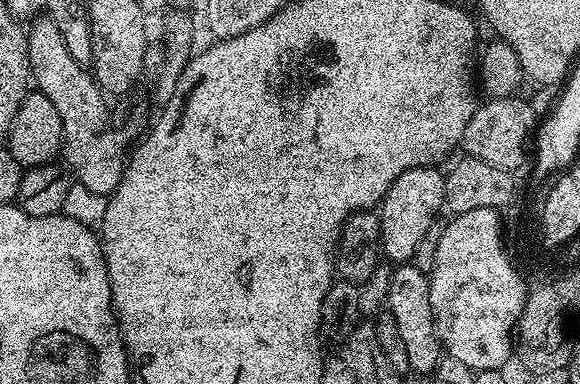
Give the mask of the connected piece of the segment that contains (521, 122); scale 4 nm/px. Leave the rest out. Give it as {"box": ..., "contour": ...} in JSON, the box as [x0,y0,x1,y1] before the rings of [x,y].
{"box":[461,98,539,172],"contour":[[[517,98],[489,99],[478,106],[476,113],[471,117],[471,121],[467,121],[467,129],[461,138],[461,147],[468,158],[487,161],[487,165],[495,165],[499,169],[511,172],[516,172],[517,167],[524,165],[525,154],[528,151],[528,155],[530,154],[531,140],[538,130],[539,116],[534,111],[534,104],[528,98],[527,100]]]}

